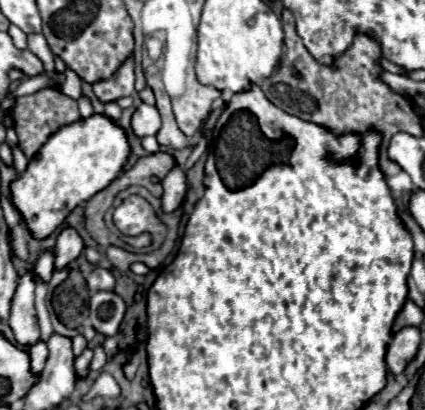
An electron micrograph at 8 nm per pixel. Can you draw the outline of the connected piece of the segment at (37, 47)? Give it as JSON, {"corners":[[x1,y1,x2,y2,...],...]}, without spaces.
{"corners":[[28,35,28,51,32,51,42,61,46,73,54,73,54,55,48,49,44,35]]}

